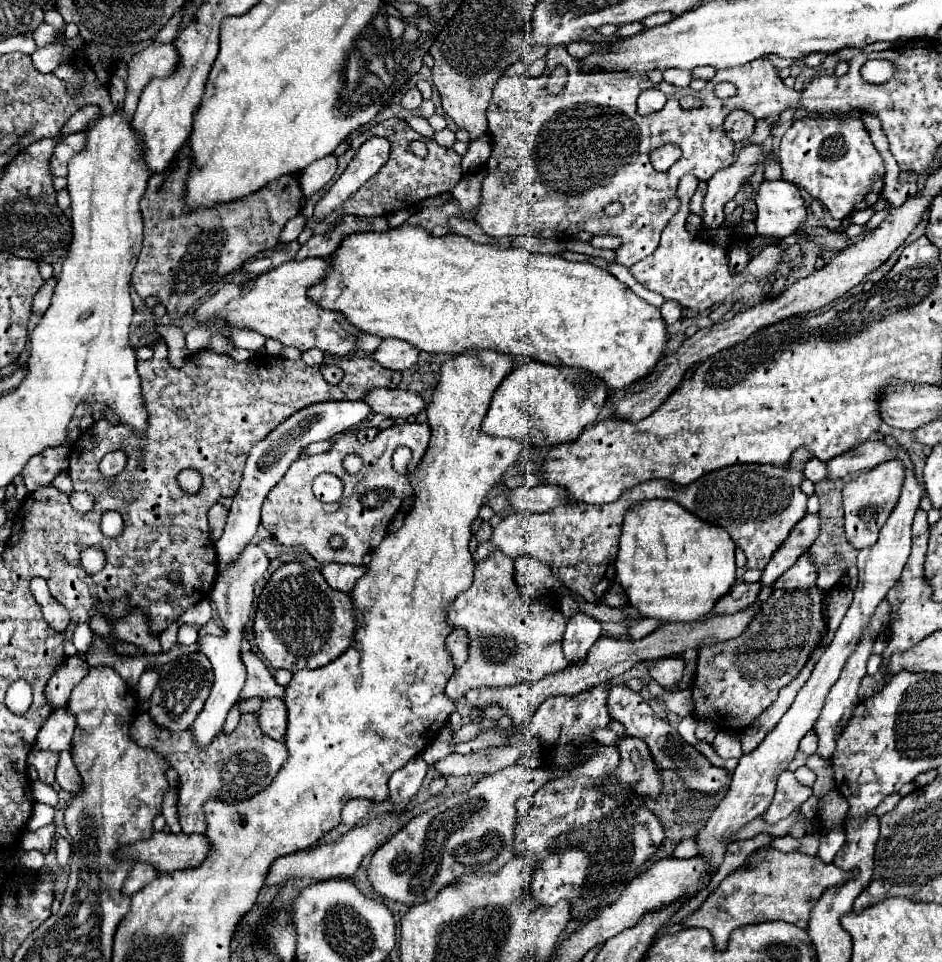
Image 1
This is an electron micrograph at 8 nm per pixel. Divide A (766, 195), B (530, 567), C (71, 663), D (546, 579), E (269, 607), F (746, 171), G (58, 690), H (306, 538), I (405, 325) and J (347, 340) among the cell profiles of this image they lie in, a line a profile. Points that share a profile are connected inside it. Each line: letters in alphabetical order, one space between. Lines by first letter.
A
B D
C G
E
F
H
I
J

